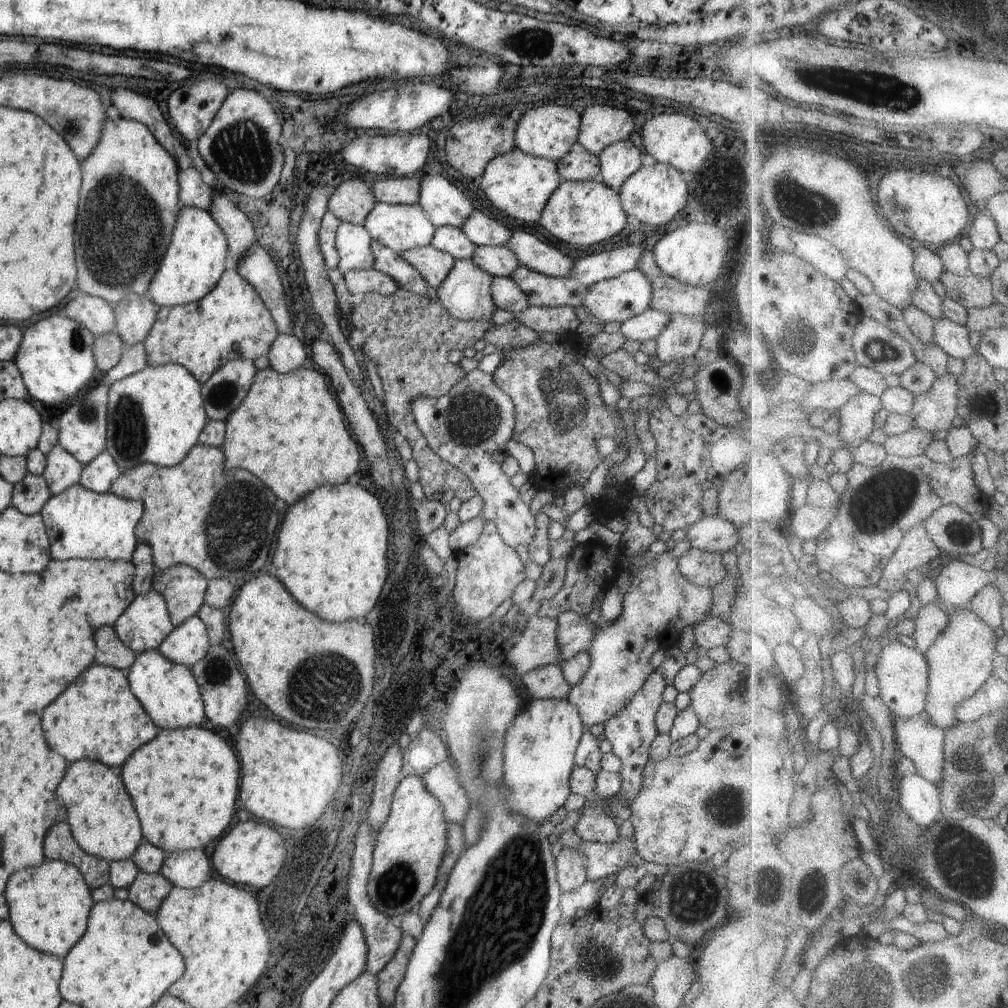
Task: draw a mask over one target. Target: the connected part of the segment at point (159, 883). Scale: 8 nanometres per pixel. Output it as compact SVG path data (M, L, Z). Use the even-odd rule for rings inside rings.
M138 872L138 876L128 886L128 900L153 915L158 912L162 900L168 896L173 884L160 873Z

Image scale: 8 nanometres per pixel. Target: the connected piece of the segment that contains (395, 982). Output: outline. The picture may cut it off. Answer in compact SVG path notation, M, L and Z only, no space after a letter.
M403 933L400 944L397 945L396 954L392 960L378 972L378 993L381 1004L393 1006L398 986L404 978L409 957L416 946L417 940L410 934Z

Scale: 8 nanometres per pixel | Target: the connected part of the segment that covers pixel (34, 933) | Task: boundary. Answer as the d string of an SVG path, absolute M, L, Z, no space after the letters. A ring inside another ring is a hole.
M47 859L36 868L24 868L12 876L8 876L4 898L6 898L8 905L8 921L12 923L16 936L20 936L30 948L61 959L70 952L71 948L86 932L88 916L90 916L90 910L95 903L91 895L91 888L86 884L76 866L69 862Z

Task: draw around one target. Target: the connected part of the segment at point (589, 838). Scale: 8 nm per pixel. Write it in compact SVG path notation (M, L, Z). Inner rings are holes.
M604 800L584 809L581 818L579 817L574 826L573 829L584 842L614 843L621 838L618 834L619 827L604 811L605 804L607 802Z

